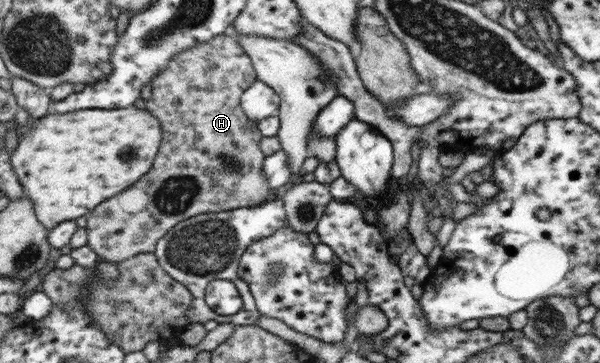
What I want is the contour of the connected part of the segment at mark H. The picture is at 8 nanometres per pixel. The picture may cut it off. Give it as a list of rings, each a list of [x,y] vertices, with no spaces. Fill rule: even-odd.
[[[223,33],[207,42],[201,42],[195,44],[193,48],[179,52],[178,55],[174,55],[172,60],[169,60],[167,68],[164,72],[157,74],[157,83],[153,86],[152,100],[147,100],[147,108],[152,108],[153,112],[157,112],[157,116],[161,116],[161,120],[165,124],[165,132],[167,138],[162,142],[161,154],[158,155],[156,162],[153,163],[153,172],[149,172],[149,176],[145,176],[145,180],[139,180],[133,188],[129,188],[127,192],[121,192],[121,200],[105,200],[105,204],[101,204],[101,208],[95,208],[93,212],[89,212],[87,215],[87,227],[86,231],[89,236],[87,246],[93,248],[93,252],[99,256],[99,259],[105,261],[114,261],[115,263],[122,262],[135,255],[141,255],[143,252],[155,253],[156,244],[176,226],[177,223],[191,218],[192,216],[203,215],[205,212],[219,212],[229,211],[235,208],[243,208],[243,206],[249,206],[249,204],[261,204],[261,200],[269,200],[269,189],[267,178],[263,174],[263,163],[266,157],[264,152],[260,149],[260,140],[262,139],[261,130],[259,130],[258,123],[251,120],[245,111],[240,106],[240,97],[243,92],[258,79],[256,78],[256,70],[251,63],[251,57],[243,51],[243,47],[237,43],[237,39],[231,33]],[[223,170],[235,170],[235,174],[231,172],[225,172]]]

